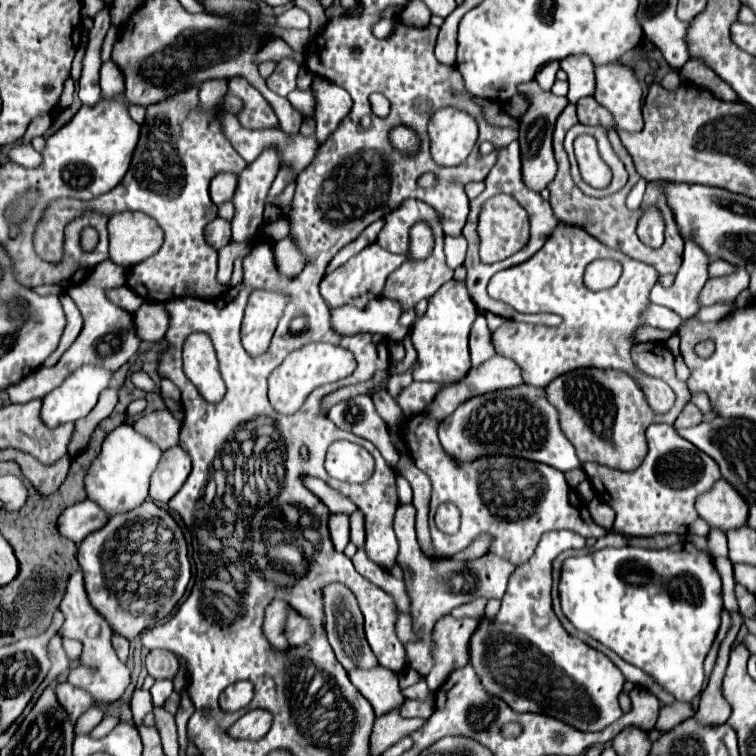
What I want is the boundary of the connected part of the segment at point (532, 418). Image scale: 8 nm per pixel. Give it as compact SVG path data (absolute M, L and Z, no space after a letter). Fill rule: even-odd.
M529 384L467 400L443 420L439 426L439 440L443 442L443 448L459 460L475 460L483 454L511 454L533 462L543 462L559 468L561 472L581 468L573 444L559 426L557 408L549 404L543 388L533 388Z

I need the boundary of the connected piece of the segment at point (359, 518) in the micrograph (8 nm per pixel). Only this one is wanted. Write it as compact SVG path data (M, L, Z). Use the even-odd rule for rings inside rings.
M361 510L351 514L351 542L359 548L365 544L365 516Z

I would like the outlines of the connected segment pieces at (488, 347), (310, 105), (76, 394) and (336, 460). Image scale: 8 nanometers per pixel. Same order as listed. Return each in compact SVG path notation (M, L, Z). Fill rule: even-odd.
M479 314L477 320L473 322L469 350L471 350L471 368L477 368L485 360L489 360L493 354L497 354L495 346L493 346L493 340L491 340L491 332L487 328L487 322L485 322L483 314Z
M295 89L287 96L287 100L289 100L299 112L303 112L306 120L313 116L315 101L313 96L311 96L311 90Z
M81 366L77 368L71 376L67 376L63 380L61 386L57 386L53 392L49 392L45 398L43 398L43 408L41 408L41 420L47 424L47 426L59 426L59 424L65 424L65 422L75 422L79 418L85 418L97 404L97 398L99 394L109 388L109 382L113 378L113 372L109 372L107 368L101 368L101 366Z
M347 440L333 442L333 446L327 450L325 468L329 476L353 484L361 484L373 474L373 470L355 470L355 444L347 448Z

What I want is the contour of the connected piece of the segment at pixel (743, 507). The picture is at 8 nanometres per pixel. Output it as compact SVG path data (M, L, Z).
M719 480L711 492L701 494L695 502L695 508L711 528L721 530L723 534L733 528L743 528L749 516L749 506L725 480Z

